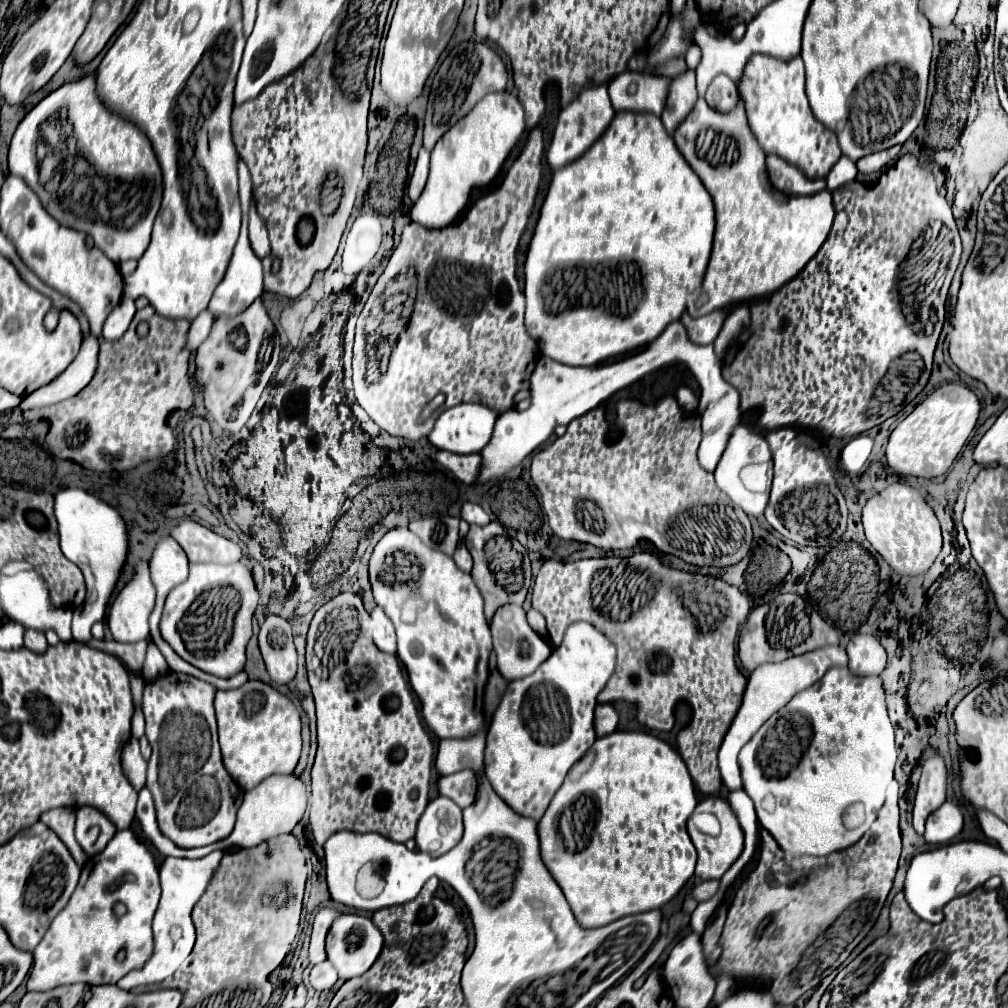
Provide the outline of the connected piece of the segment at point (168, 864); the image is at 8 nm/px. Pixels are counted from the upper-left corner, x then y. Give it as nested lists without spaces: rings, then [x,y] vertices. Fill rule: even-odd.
[[[212,851],[210,855],[202,857],[202,859],[176,859],[176,857],[168,857],[162,865],[160,865],[160,883],[162,883],[162,899],[158,905],[158,911],[154,915],[154,953],[150,957],[150,961],[124,975],[118,985],[122,989],[132,989],[138,985],[152,985],[152,983],[160,983],[166,977],[174,975],[174,971],[180,967],[180,963],[190,955],[192,947],[194,947],[194,939],[196,939],[196,931],[194,931],[194,923],[190,919],[192,907],[198,903],[198,899],[204,895],[204,891],[208,889],[220,861],[222,861],[222,851]]]

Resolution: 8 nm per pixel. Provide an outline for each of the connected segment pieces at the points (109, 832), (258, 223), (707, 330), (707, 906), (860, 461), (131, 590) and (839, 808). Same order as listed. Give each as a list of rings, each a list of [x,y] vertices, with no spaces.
[[[94,807],[76,809],[76,839],[90,857],[100,853],[100,849],[108,845],[114,833],[116,827],[102,811]]]
[[[254,203],[250,207],[250,221],[248,221],[248,229],[250,229],[250,245],[254,249],[254,253],[262,259],[266,255],[270,255],[270,241],[268,241],[268,231],[264,221],[256,215]]]
[[[722,309],[710,313],[710,315],[704,315],[704,317],[698,317],[698,319],[690,319],[690,317],[682,317],[684,325],[688,327],[688,335],[694,343],[700,343],[700,345],[708,345],[712,343],[720,329],[722,329],[722,323],[726,319],[726,313]]]
[[[716,897],[710,899],[710,901],[698,903],[696,911],[692,913],[692,921],[690,921],[692,931],[696,931],[696,933],[702,933],[702,931],[704,931],[704,925],[710,921],[710,917],[712,917],[712,913],[716,911],[718,903],[720,903],[720,899],[716,899]]]
[[[868,435],[854,437],[844,449],[842,449],[842,465],[846,471],[856,473],[866,463],[868,455],[872,451],[872,439]]]
[[[140,561],[134,567],[132,579],[114,599],[108,611],[108,627],[116,641],[136,643],[149,639],[149,614],[156,599],[156,589],[152,585],[148,563]]]
[[[846,667],[828,669],[820,681],[794,695],[786,707],[776,711],[760,727],[740,751],[738,763],[744,791],[754,801],[760,825],[766,827],[784,851],[784,865],[788,871],[792,869],[792,861],[802,855],[824,857],[854,845],[866,833],[868,823],[848,829],[842,821],[846,807],[856,801],[884,803],[896,763],[894,729],[886,713],[880,677],[856,677]]]

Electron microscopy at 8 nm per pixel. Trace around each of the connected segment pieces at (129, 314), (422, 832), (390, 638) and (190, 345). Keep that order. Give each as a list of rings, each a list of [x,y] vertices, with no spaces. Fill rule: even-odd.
[[[124,299],[124,301],[120,303],[120,307],[116,307],[116,309],[108,315],[108,319],[106,319],[104,331],[102,331],[104,339],[106,339],[106,341],[116,341],[116,339],[120,339],[120,337],[124,335],[124,331],[128,329],[128,325],[130,325],[134,313],[136,313],[134,303],[130,303],[130,301]]]
[[[436,797],[428,803],[416,831],[416,845],[434,857],[448,853],[464,835],[462,809],[448,797]]]
[[[376,607],[370,613],[372,621],[374,621],[374,643],[380,651],[386,653],[396,653],[396,633],[394,633],[394,625],[392,621],[384,615],[384,611],[380,607]]]
[[[210,311],[200,313],[200,315],[192,321],[190,331],[188,331],[188,337],[186,337],[186,349],[188,349],[188,351],[196,351],[198,345],[208,337],[210,327],[212,327],[212,321],[214,321],[214,315],[212,315]]]

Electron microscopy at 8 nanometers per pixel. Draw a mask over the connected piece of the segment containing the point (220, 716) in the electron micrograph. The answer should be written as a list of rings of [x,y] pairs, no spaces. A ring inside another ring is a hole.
[[[248,681],[232,691],[216,691],[214,709],[224,767],[244,789],[254,789],[270,775],[290,775],[300,759],[300,713],[296,705],[262,681]]]

